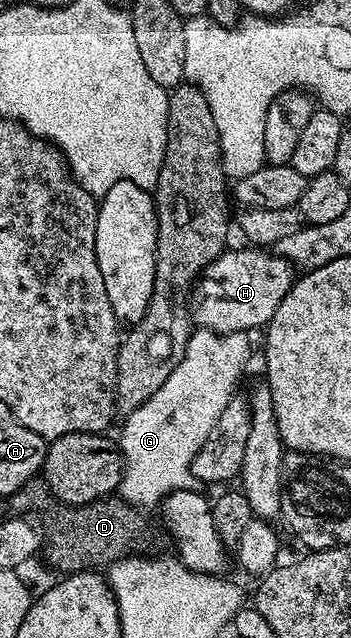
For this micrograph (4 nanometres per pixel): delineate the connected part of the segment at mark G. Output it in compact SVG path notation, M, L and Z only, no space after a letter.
M207 328L191 331L188 350L184 350L184 358L168 374L168 382L144 402L135 412L125 417L126 425L122 428L122 482L121 499L147 510L161 505L169 492L179 492L181 488L190 488L192 484L191 468L197 452L213 434L217 419L224 414L224 408L231 396L235 395L238 379L246 368L246 359L250 356L251 337L244 332L213 332Z

